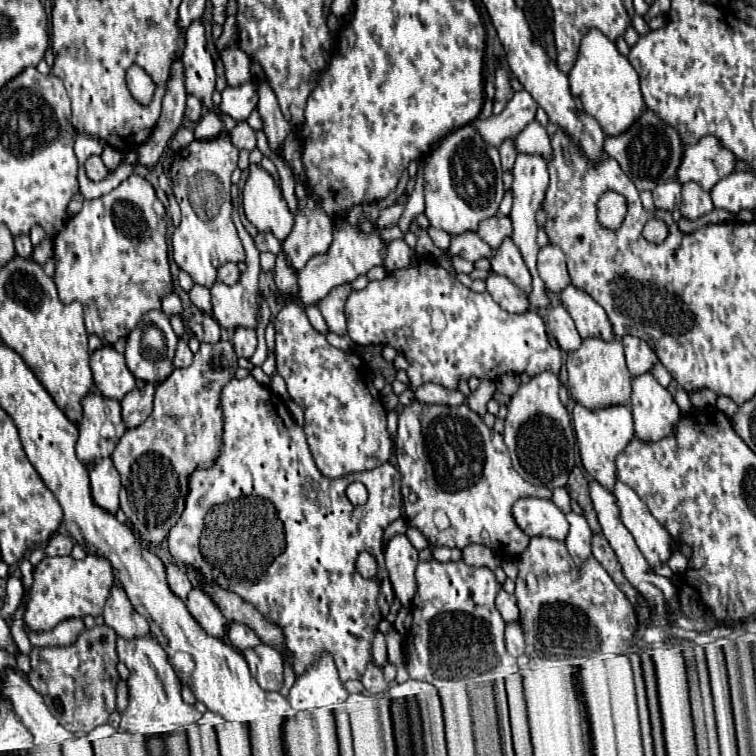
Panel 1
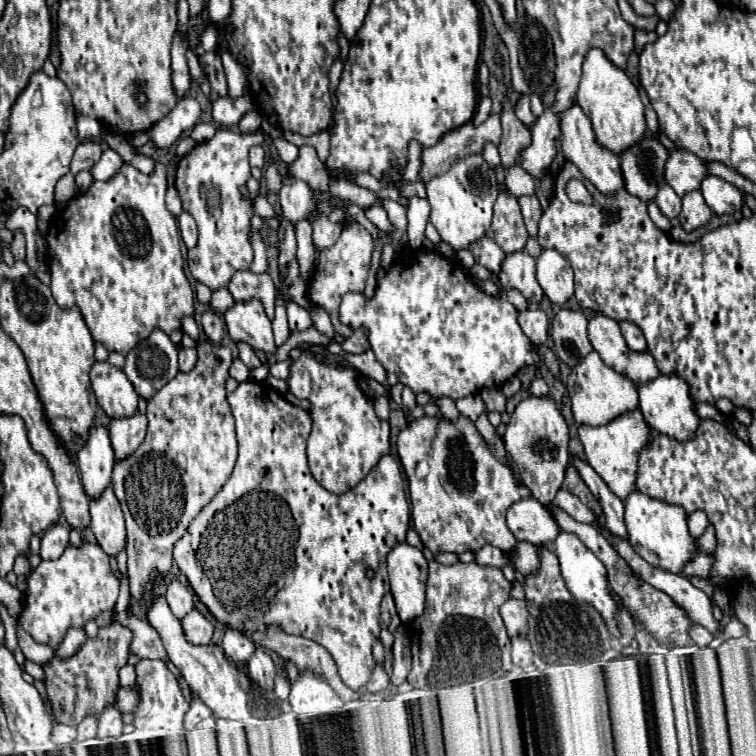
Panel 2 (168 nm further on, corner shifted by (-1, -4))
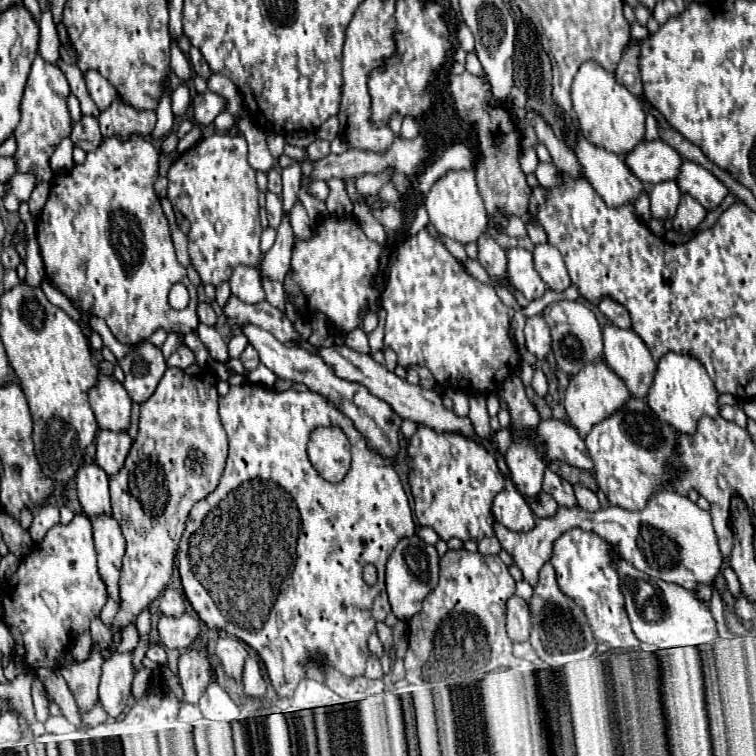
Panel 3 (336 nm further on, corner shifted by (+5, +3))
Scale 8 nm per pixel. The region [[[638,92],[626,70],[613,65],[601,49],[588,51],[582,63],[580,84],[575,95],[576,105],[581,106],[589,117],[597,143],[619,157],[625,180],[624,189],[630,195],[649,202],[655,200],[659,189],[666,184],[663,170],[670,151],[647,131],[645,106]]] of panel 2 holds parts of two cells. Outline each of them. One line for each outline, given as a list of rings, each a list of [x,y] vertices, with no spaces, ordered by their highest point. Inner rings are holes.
[[[601,49],[588,51],[582,63],[580,84],[575,95],[576,105],[581,106],[589,117],[597,143],[617,156],[642,141],[648,130],[645,106],[638,92],[626,70],[613,65]]]
[[[647,131],[642,141],[618,156],[625,180],[624,189],[642,201],[655,200],[659,189],[666,184],[663,170],[669,153]]]

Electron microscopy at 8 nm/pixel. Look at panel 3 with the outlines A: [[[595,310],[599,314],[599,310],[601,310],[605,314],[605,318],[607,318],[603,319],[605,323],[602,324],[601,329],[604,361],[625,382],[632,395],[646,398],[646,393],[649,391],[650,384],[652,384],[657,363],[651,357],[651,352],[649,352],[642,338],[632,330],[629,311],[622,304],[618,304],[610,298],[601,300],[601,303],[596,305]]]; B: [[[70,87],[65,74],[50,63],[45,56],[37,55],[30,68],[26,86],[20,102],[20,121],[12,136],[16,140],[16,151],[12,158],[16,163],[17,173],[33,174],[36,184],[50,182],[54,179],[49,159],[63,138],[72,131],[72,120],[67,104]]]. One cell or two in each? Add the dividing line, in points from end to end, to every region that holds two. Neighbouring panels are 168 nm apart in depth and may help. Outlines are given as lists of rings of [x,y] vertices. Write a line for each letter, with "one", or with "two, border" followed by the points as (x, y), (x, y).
A: two, border (605, 322), (614, 323), (624, 329), (631, 329)
B: one

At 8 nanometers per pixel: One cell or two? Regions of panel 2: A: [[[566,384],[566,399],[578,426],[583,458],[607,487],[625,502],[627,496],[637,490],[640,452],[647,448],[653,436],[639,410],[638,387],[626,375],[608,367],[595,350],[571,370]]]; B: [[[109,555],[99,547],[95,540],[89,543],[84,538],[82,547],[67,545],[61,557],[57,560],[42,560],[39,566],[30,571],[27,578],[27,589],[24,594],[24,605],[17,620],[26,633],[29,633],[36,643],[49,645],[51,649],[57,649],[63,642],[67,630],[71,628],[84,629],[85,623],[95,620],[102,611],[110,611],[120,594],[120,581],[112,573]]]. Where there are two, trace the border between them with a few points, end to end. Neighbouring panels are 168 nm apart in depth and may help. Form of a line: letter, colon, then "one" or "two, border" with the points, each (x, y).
A: two, border (638, 408), (628, 410), (610, 421), (599, 425), (581, 424), (578, 426)
B: one

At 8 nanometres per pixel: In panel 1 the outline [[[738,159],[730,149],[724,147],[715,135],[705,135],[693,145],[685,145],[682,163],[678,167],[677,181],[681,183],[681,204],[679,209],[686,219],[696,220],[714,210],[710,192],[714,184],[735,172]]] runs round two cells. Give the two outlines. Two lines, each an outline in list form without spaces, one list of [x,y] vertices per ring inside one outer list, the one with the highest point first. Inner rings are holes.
[[[705,135],[693,145],[685,145],[677,181],[698,183],[704,191],[713,190],[714,184],[735,172],[738,159],[724,147],[715,135]]]
[[[689,181],[681,184],[681,204],[679,209],[684,218],[696,220],[701,215],[713,211],[714,202],[712,202],[709,191],[704,191],[702,187],[699,187],[698,183]]]

